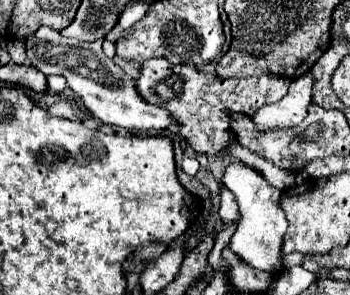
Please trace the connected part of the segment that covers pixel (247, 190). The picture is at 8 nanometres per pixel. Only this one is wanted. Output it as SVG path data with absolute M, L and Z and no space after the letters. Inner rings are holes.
M233 162L227 166L225 176L223 176L223 184L235 194L237 202L239 202L239 224L237 230L231 238L231 252L235 252L247 266L275 274L281 268L287 266L302 265L305 255L303 253L281 254L281 246L283 246L283 236L287 230L287 222L285 222L285 214L279 206L279 196L281 192L273 186L269 186L269 182L265 182L261 178L261 174L257 174L255 170L251 170L249 166L241 164L241 162Z

